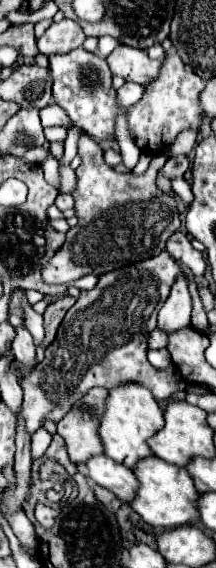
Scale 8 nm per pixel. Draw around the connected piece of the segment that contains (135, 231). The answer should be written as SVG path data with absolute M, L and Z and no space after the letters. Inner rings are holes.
M80 131L78 155L82 163L76 169L78 187L72 193L76 199L78 225L66 233L62 249L42 271L48 283L70 283L90 273L100 277L108 271L150 259L164 251L168 237L180 227L176 199L156 187L156 173L168 159L164 153L152 157L144 175L116 173L102 161L100 145Z

